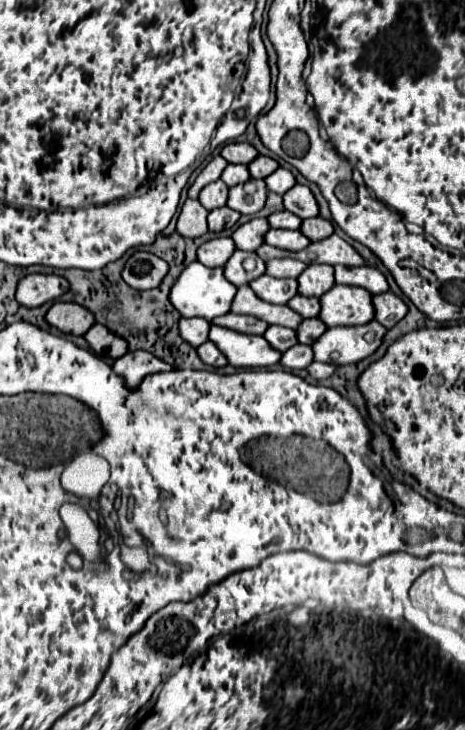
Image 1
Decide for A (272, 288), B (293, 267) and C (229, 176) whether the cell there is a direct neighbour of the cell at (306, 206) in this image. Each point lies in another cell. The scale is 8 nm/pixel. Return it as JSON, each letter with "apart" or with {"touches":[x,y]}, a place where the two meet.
{"A":"apart","B":"apart","C":"apart"}

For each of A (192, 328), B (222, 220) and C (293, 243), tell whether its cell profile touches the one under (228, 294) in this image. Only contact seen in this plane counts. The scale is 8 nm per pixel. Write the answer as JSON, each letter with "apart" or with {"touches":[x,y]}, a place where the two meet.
{"A":{"touches":[196,317]},"B":"apart","C":"apart"}

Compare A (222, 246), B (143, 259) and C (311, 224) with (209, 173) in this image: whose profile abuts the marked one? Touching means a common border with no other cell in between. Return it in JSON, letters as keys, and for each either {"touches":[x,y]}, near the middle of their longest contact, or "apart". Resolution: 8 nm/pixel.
{"A":"apart","B":"apart","C":"apart"}

